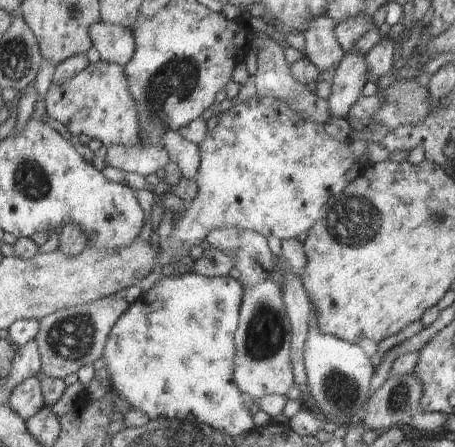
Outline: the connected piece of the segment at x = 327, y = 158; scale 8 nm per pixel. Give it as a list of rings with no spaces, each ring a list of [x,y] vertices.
[[[258,94],[244,102],[238,101],[229,110],[220,113],[216,126],[207,130],[198,148],[201,159],[195,176],[197,195],[184,209],[178,224],[173,225],[168,241],[160,244],[161,253],[153,271],[188,254],[191,246],[200,244],[215,228],[240,227],[266,238],[298,239],[315,222],[325,220],[325,210],[335,204],[336,198],[349,183],[344,174],[357,164],[350,145],[330,136],[324,125],[302,116],[285,100]]]

